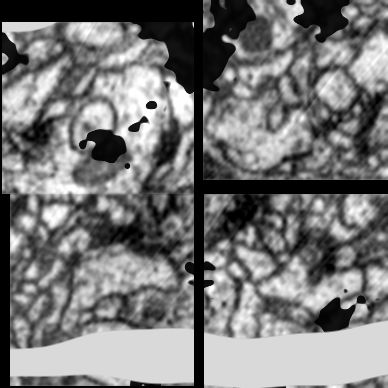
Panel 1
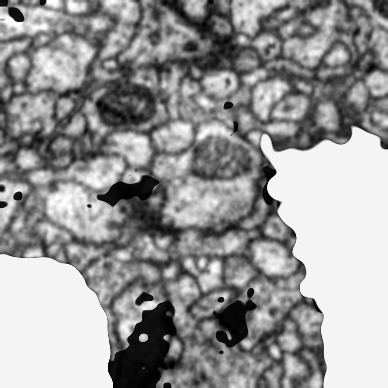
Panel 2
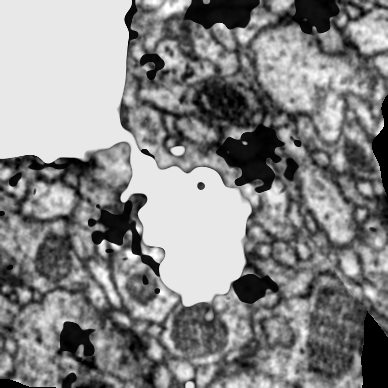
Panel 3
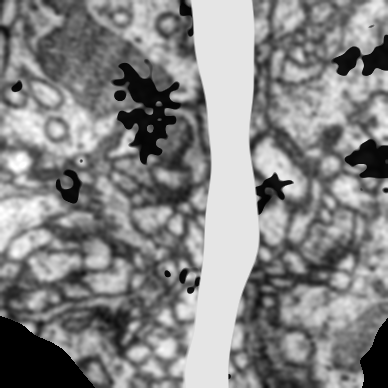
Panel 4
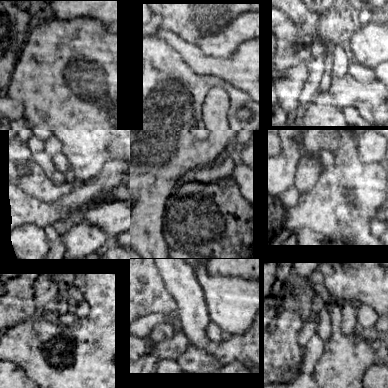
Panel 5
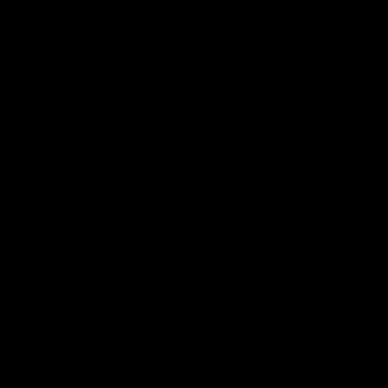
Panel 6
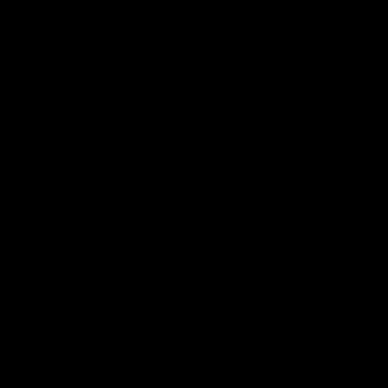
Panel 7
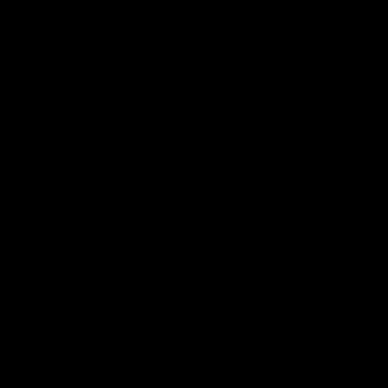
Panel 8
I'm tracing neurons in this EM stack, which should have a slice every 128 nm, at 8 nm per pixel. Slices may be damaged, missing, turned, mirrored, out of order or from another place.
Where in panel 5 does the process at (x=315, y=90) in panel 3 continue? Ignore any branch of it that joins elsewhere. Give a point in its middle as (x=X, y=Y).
(x=370, y=45)

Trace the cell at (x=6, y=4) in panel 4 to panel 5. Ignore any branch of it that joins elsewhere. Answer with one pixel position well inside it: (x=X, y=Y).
(x=253, y=63)

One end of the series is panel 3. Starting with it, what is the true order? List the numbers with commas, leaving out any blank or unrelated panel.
3, 2, 1, 5, 4

